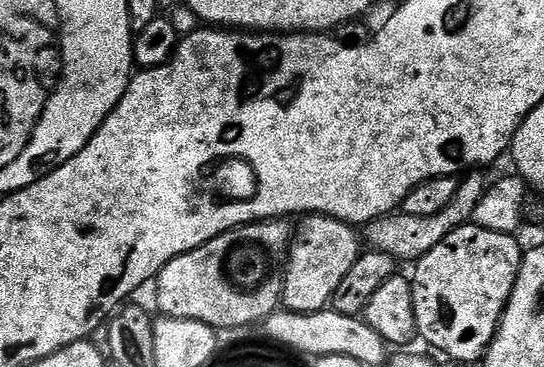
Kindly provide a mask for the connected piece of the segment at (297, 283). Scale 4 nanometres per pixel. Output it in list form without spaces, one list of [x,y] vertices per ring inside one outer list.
[[[306,215],[296,225],[289,260],[285,263],[282,305],[291,312],[324,312],[332,305],[335,289],[361,257],[363,240],[358,229],[330,216]]]

